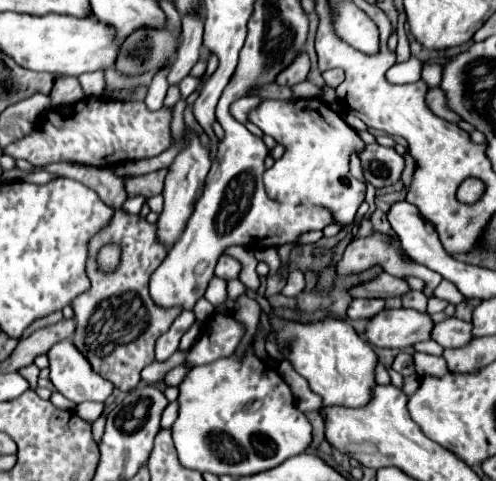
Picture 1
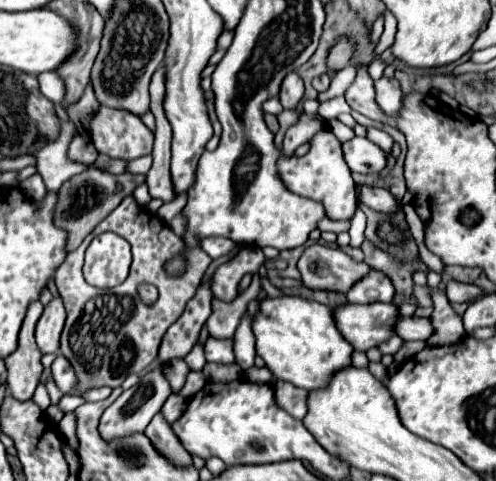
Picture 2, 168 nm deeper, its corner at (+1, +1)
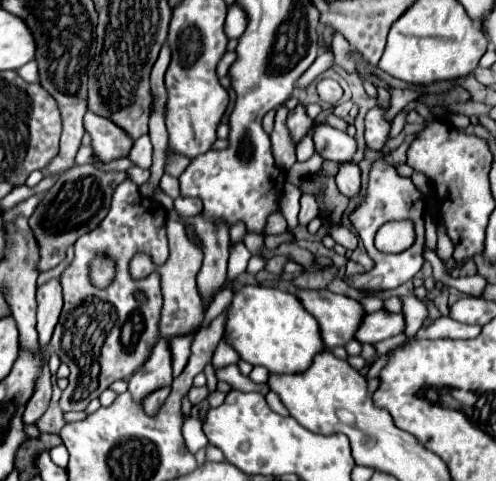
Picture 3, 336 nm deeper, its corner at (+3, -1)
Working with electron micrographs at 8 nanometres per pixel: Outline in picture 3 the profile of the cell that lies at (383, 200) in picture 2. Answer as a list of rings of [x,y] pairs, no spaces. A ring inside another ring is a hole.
[[[346,163],[336,175],[336,185],[348,199],[360,195],[360,169],[356,163]]]

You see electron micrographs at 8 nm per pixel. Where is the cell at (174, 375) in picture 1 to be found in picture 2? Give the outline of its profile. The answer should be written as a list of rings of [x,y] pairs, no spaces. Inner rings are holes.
[[[196,343],[194,345],[194,349],[186,355],[186,363],[188,363],[188,367],[192,369],[192,371],[200,371],[202,367],[204,367],[204,363],[206,363],[206,359],[204,359],[204,345],[202,343]]]

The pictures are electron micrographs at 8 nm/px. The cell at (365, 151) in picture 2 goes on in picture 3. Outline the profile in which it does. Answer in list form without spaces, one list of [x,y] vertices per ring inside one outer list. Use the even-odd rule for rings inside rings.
[[[326,123],[316,127],[314,145],[316,145],[316,151],[324,159],[332,159],[332,161],[338,161],[338,163],[352,161],[356,149],[358,149],[354,137],[350,137],[348,133],[342,133],[342,131],[338,131],[338,129],[334,129]]]

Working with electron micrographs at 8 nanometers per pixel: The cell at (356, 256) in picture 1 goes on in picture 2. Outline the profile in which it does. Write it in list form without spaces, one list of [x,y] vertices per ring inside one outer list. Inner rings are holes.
[[[436,291],[434,297],[434,311],[430,315],[430,321],[434,321],[434,337],[428,337],[428,345],[450,345],[454,341],[464,339],[464,327],[462,317],[454,313],[450,307],[446,295],[442,291]]]

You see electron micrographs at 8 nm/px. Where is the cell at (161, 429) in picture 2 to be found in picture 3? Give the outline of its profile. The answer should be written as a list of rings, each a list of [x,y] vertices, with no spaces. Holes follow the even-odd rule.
[[[162,387],[160,391],[154,391],[152,395],[148,395],[148,399],[144,399],[144,403],[142,403],[144,411],[150,417],[154,417],[160,411],[160,407],[164,405],[164,401],[168,399],[168,395],[170,395],[170,387]]]

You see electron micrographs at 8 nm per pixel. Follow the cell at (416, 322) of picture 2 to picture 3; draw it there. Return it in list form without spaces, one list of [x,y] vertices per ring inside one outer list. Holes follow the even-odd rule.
[[[376,311],[368,313],[356,333],[356,339],[360,343],[378,343],[390,337],[396,337],[406,331],[404,315],[390,313],[390,311]]]

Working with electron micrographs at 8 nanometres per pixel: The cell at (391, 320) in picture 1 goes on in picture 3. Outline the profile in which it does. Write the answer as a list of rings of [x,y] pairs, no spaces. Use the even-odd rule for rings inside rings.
[[[328,289],[322,291],[298,291],[300,301],[304,303],[306,311],[310,311],[320,325],[320,333],[324,343],[334,349],[342,347],[356,337],[356,331],[362,325],[366,315],[360,301],[350,299],[346,295],[336,295]]]

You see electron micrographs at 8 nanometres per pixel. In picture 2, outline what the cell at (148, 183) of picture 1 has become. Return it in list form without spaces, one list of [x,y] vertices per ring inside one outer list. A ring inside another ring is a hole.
[[[88,167],[86,171],[70,177],[60,189],[58,189],[58,209],[54,209],[54,225],[62,225],[66,229],[66,253],[74,251],[82,239],[106,217],[110,211],[120,205],[120,201],[132,191],[144,183],[144,175],[132,175],[132,173],[120,173],[112,175],[108,171],[100,171],[96,167]]]

